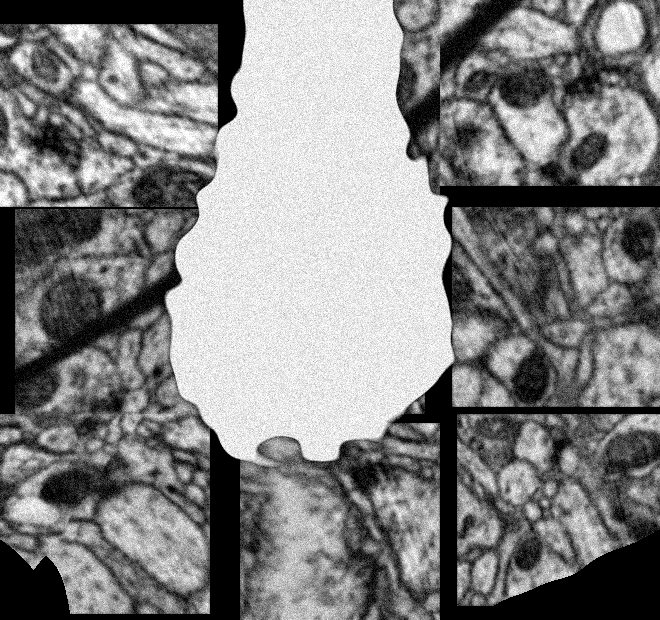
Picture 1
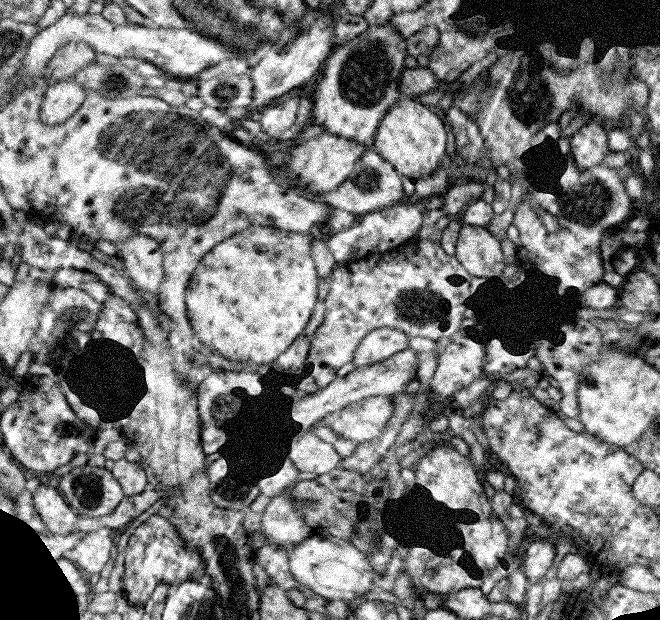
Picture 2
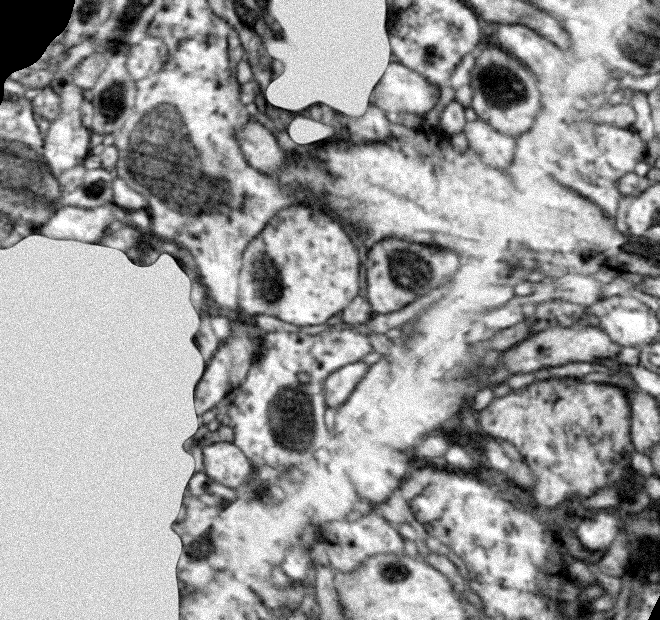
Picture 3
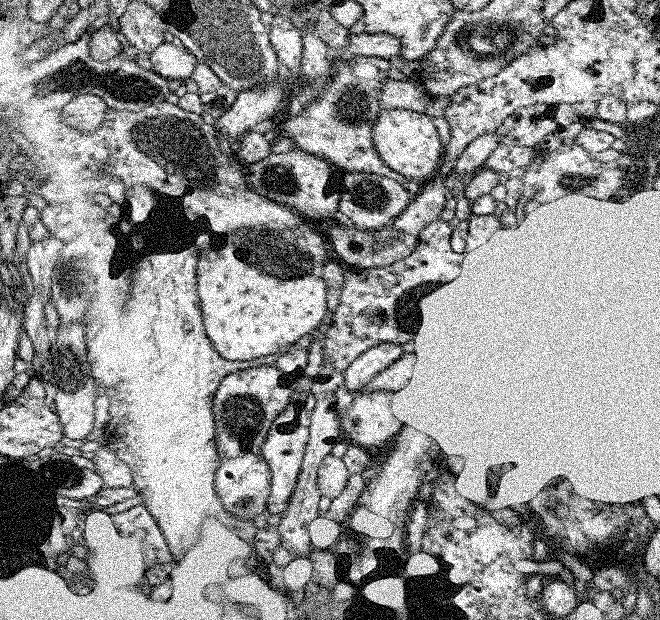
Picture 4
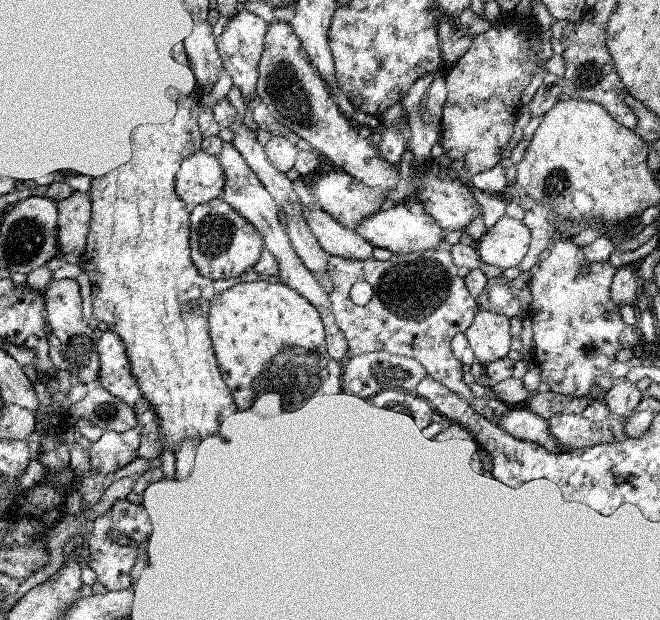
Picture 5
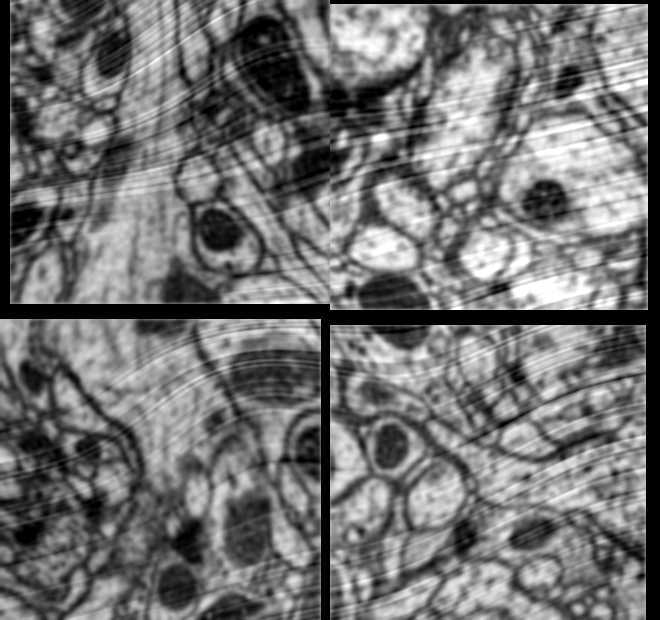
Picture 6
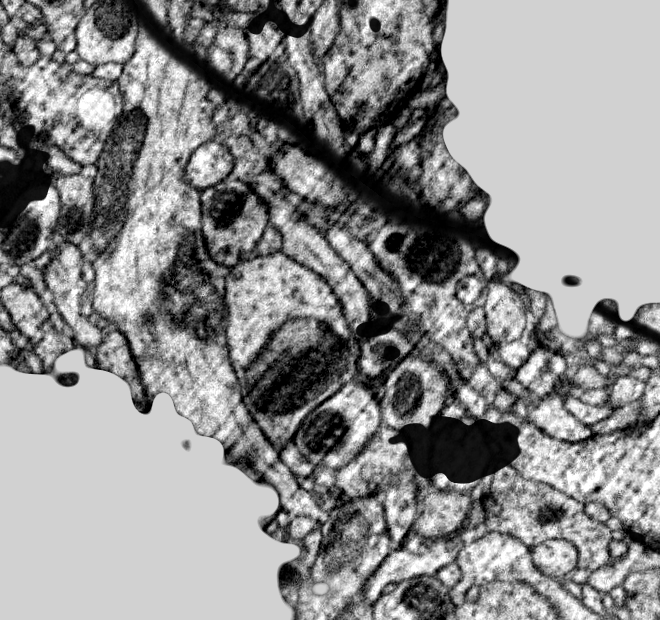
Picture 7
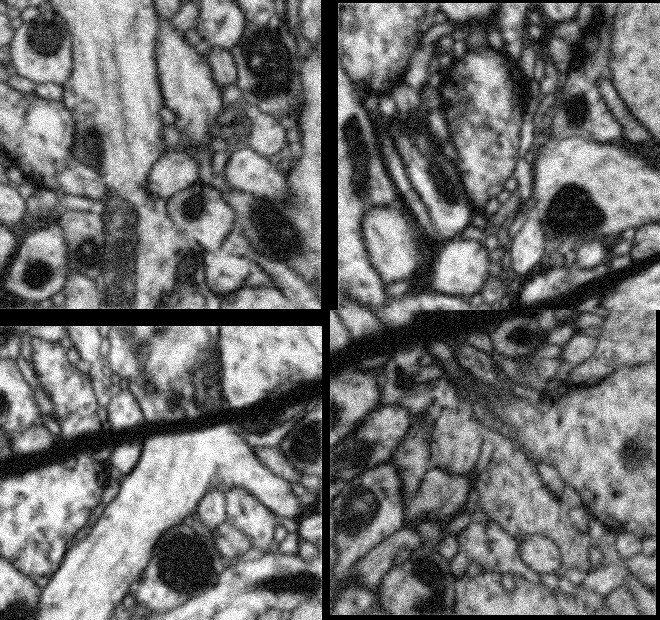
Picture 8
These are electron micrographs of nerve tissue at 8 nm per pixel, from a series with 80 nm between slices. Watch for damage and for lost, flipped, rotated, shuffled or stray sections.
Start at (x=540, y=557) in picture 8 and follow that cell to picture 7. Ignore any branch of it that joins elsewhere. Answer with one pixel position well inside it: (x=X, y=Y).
(x=557, y=557)

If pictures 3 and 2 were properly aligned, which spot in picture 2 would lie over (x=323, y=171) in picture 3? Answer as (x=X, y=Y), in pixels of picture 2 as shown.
(x=151, y=322)

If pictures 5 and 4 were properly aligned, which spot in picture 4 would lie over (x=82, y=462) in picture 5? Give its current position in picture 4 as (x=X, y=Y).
(x=33, y=217)

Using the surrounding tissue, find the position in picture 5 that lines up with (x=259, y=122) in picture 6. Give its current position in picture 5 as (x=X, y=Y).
(x=272, y=138)

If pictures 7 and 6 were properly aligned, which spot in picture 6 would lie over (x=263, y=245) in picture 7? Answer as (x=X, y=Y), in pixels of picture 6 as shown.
(x=258, y=263)

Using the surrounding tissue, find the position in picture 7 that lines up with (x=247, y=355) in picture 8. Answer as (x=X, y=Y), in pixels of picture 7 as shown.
(x=260, y=300)

